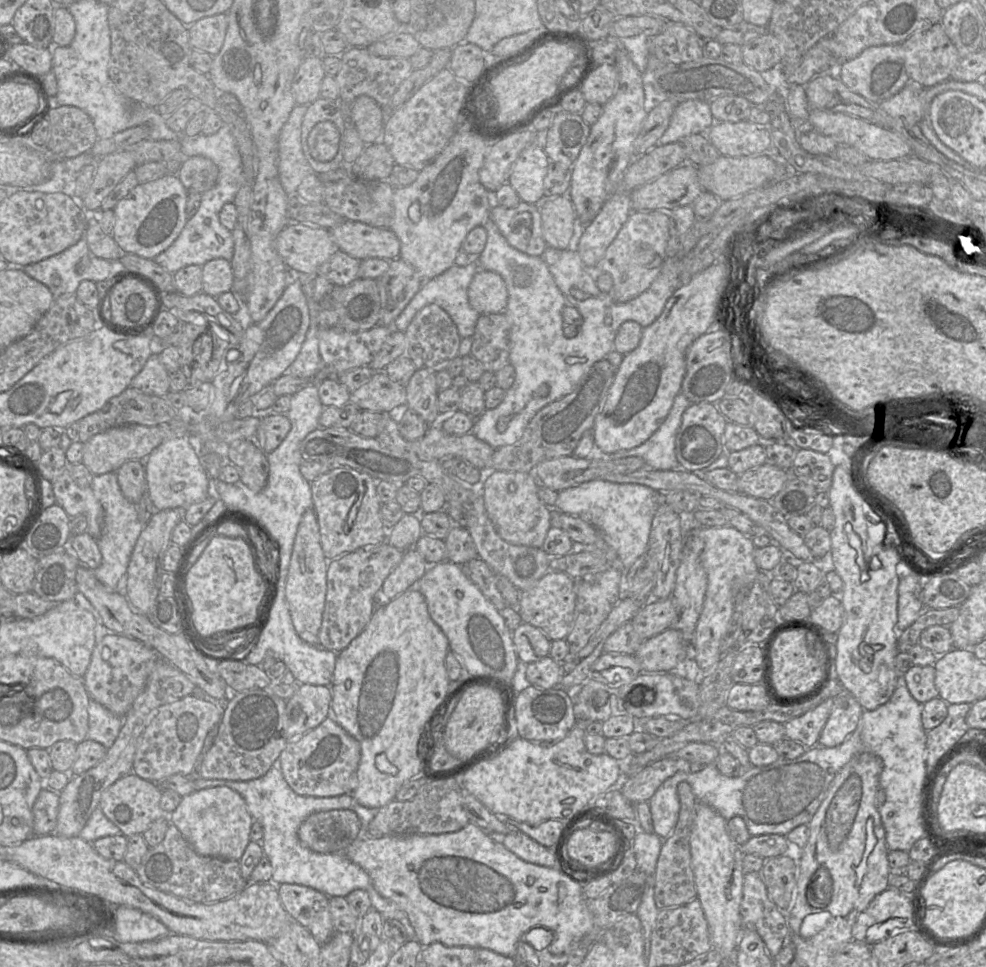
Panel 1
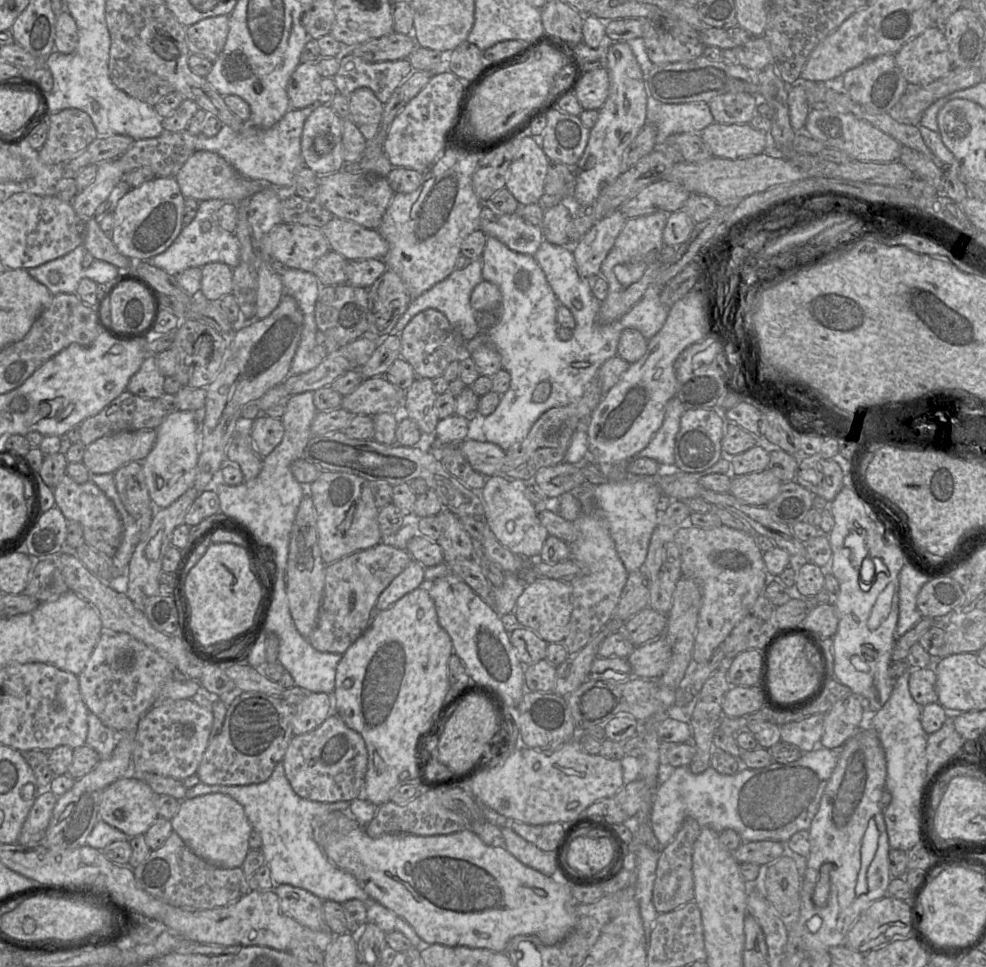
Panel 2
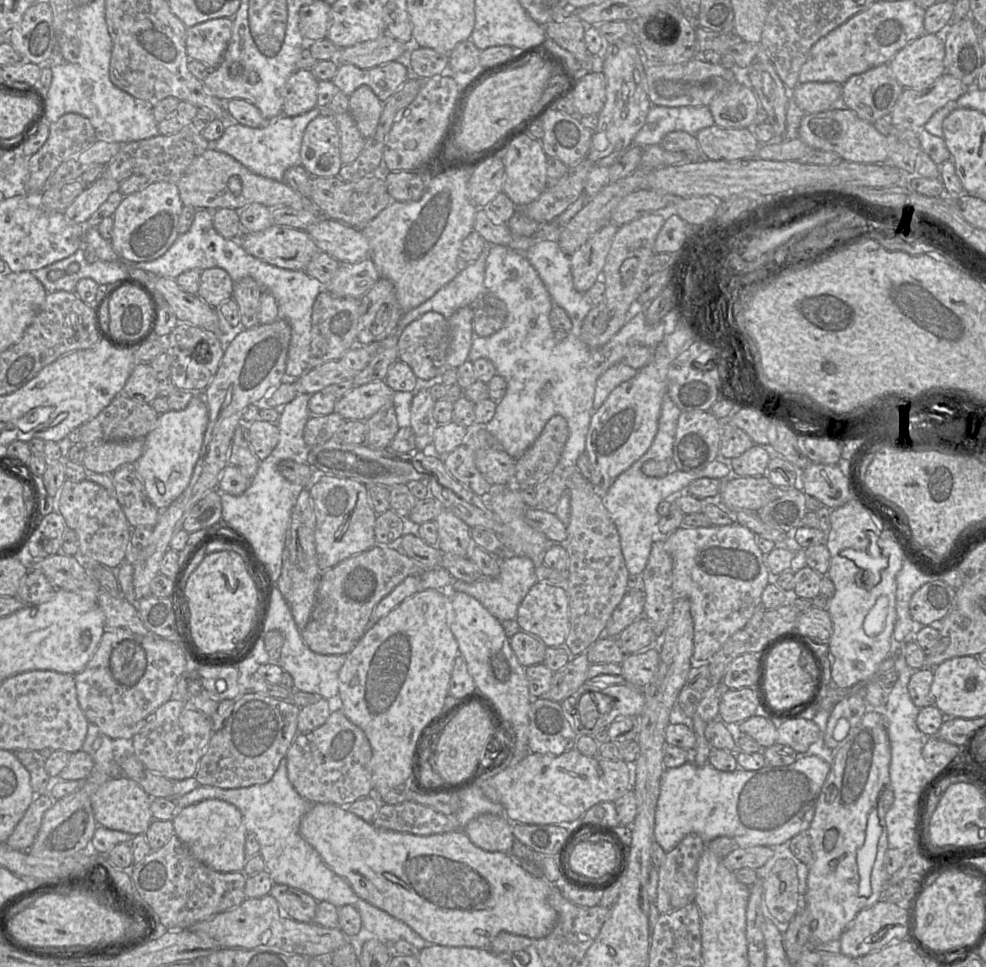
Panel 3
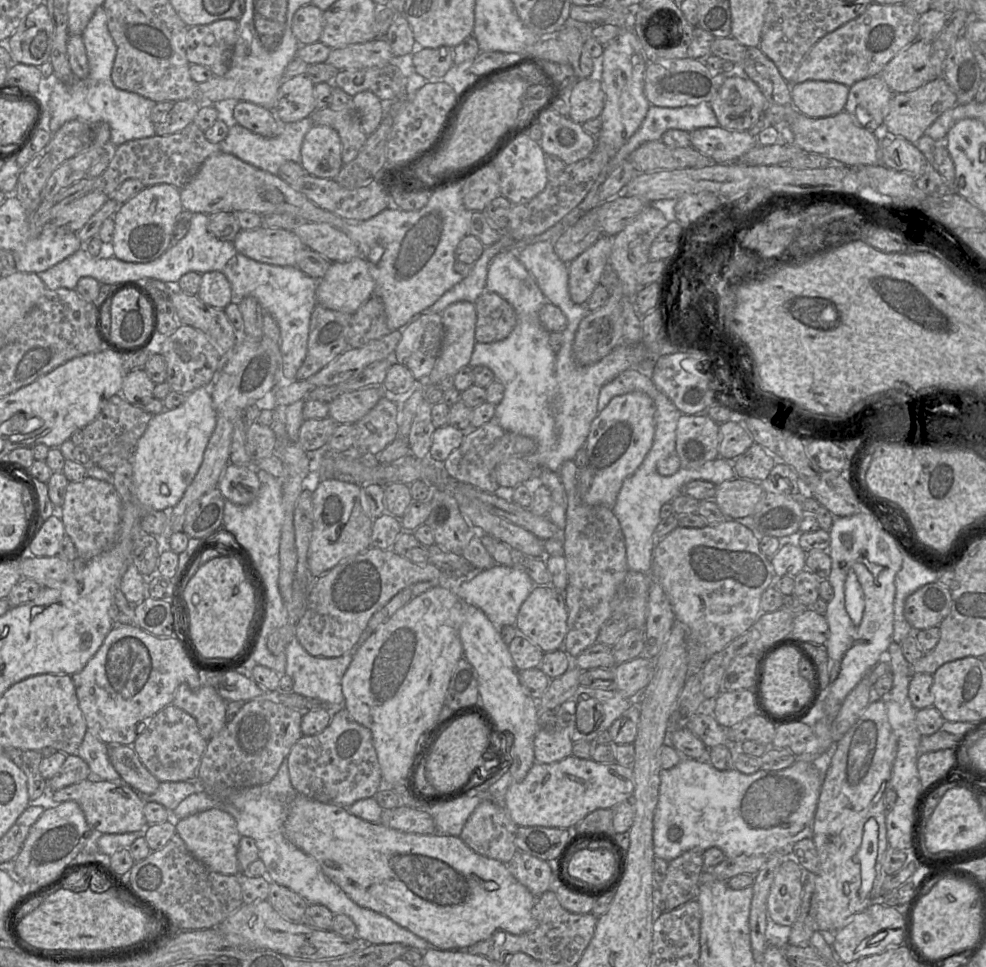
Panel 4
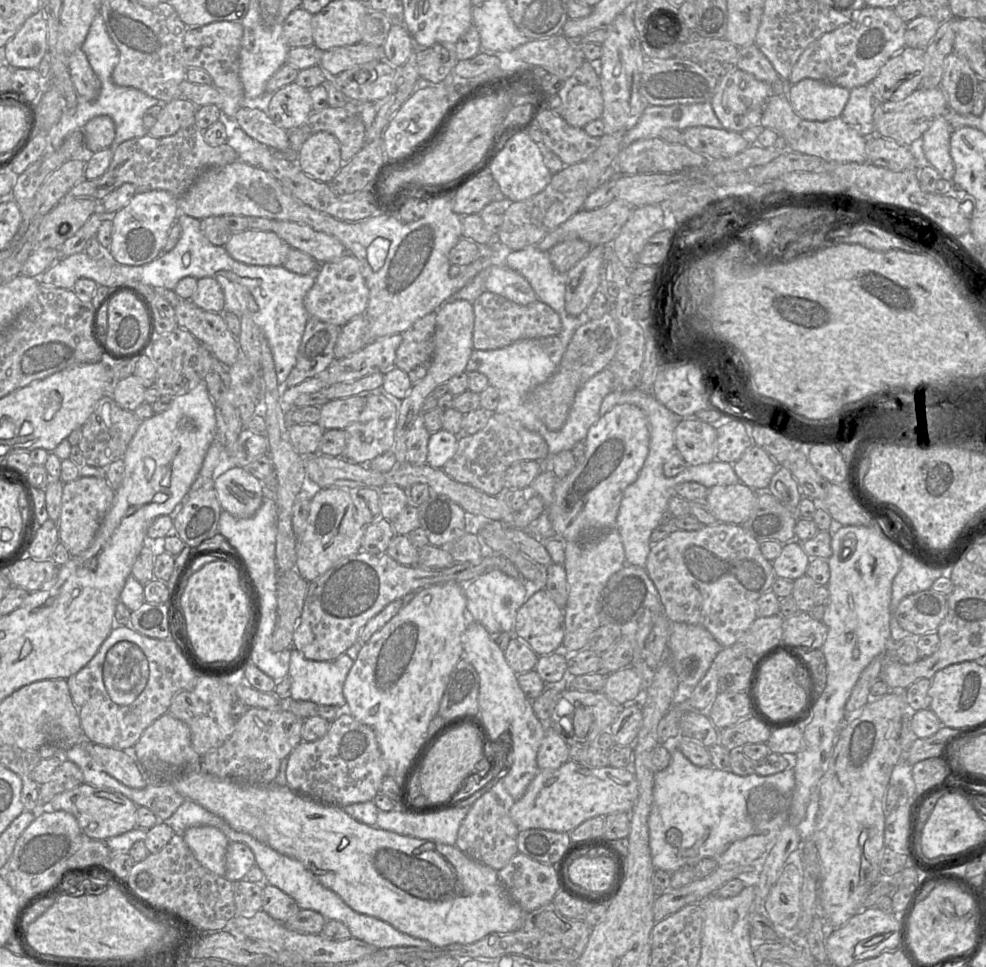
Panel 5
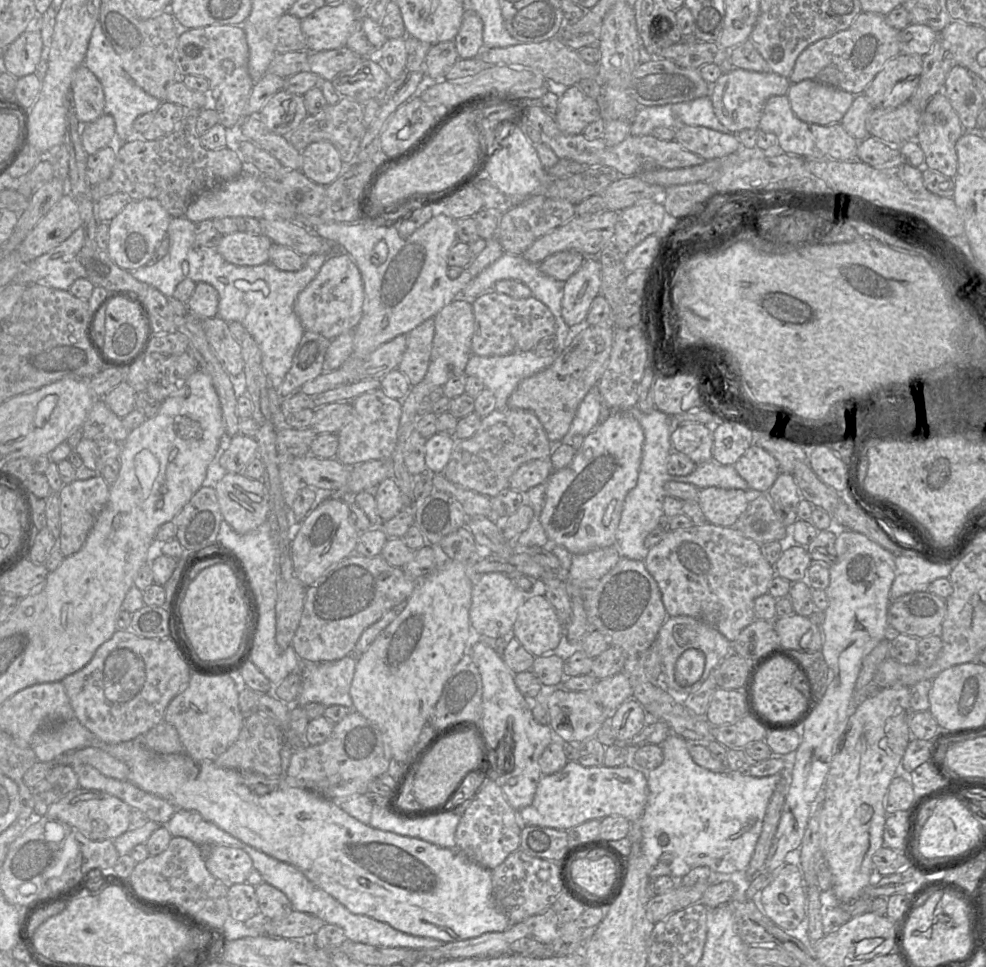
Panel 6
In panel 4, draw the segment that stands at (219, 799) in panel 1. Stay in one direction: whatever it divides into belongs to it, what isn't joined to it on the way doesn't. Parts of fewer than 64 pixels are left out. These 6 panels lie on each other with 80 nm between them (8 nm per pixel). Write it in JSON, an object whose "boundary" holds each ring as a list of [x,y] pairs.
{"boundary":[[[212,808],[176,821],[176,834],[185,843],[192,856],[209,870],[223,875],[239,875],[237,852],[241,835],[232,815],[218,808]]]}

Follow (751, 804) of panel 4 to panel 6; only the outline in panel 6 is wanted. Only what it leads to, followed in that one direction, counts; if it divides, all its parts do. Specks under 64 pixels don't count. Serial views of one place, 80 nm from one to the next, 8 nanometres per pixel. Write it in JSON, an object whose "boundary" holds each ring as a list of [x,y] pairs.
{"boundary":[[[670,733],[661,744],[662,763],[646,772],[649,792],[640,827],[651,882],[664,875],[679,880],[699,866],[726,874],[745,871],[762,832],[770,798],[782,779],[781,774],[754,777],[710,771],[693,761],[688,745]]]}

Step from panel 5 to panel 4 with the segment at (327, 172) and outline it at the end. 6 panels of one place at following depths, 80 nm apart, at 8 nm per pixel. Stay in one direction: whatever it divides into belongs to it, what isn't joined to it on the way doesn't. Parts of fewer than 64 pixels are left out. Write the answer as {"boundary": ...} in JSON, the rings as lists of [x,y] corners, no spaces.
{"boundary":[[[313,125],[303,140],[300,164],[307,174],[335,179],[344,165],[337,131],[330,126]]]}

